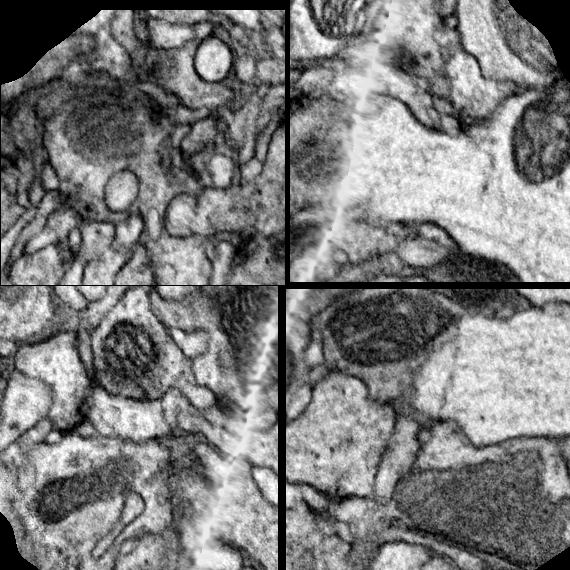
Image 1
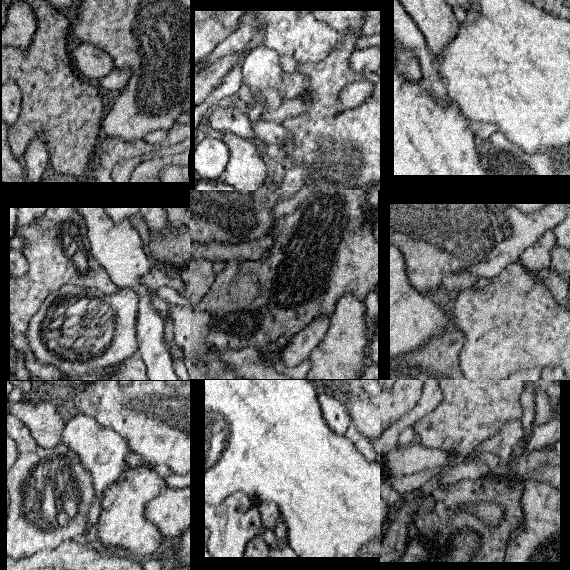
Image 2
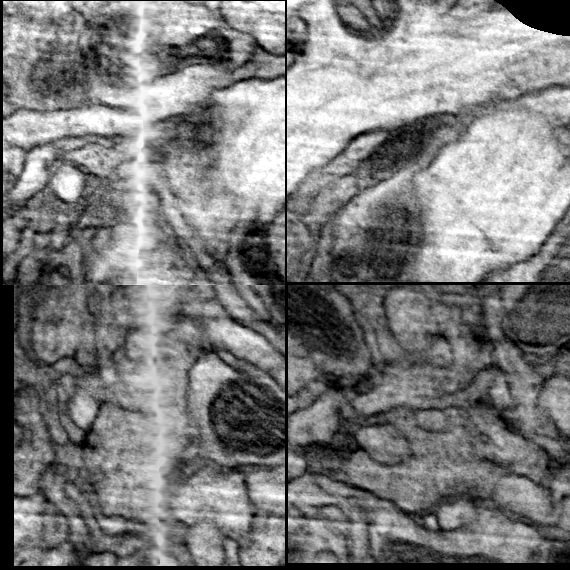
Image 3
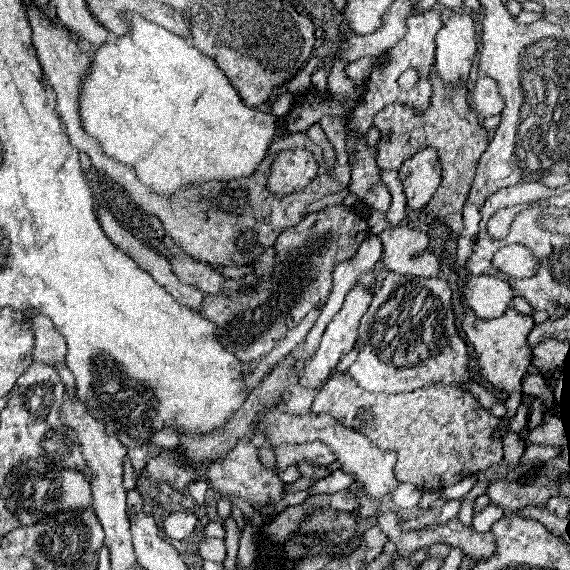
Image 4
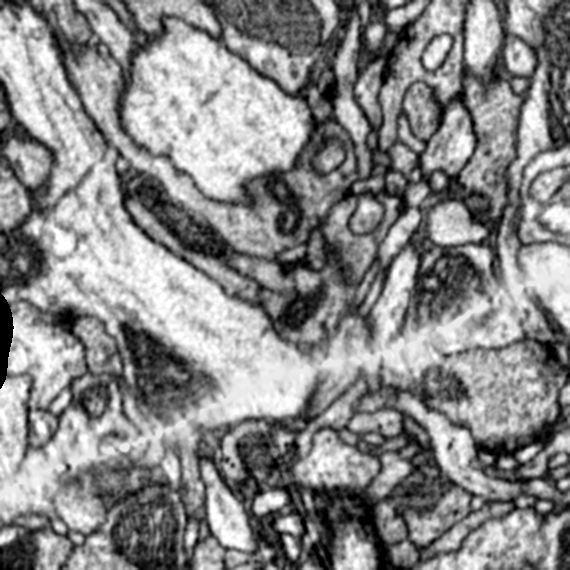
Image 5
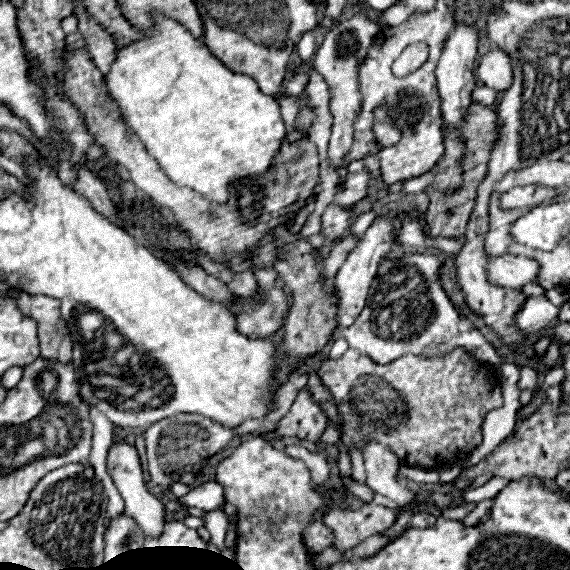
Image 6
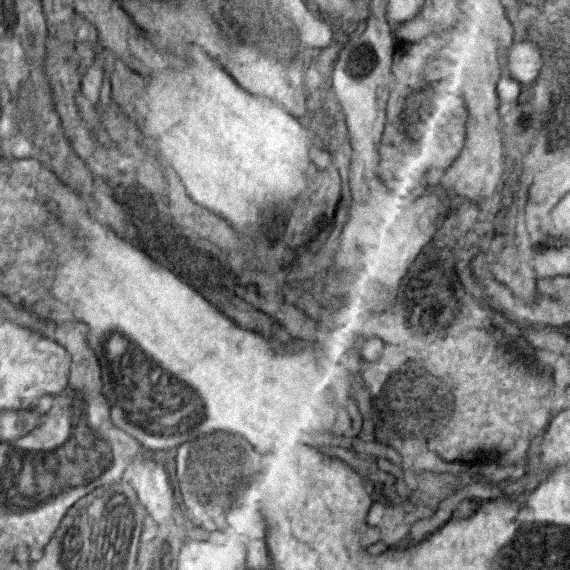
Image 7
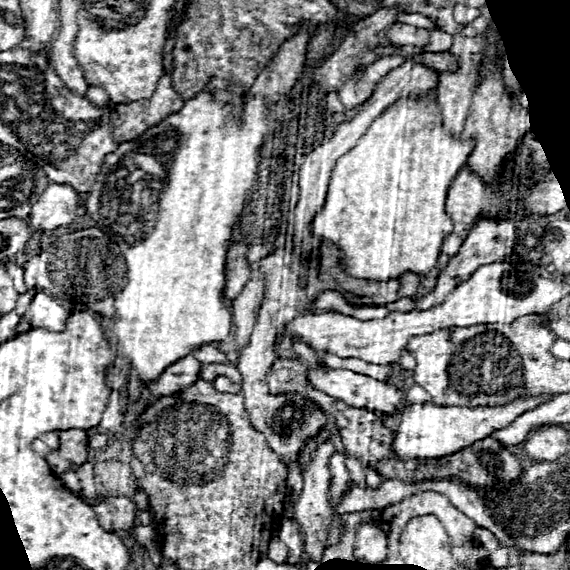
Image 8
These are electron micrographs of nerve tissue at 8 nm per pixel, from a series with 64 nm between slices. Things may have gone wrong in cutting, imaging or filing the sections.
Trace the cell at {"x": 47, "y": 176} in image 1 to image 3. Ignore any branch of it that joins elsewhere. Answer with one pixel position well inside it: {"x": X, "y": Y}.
{"x": 69, "y": 365}

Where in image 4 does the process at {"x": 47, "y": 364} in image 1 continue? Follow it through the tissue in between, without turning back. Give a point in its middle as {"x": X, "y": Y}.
{"x": 503, "y": 355}

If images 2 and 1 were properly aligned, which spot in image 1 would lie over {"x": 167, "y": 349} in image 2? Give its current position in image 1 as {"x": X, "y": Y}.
{"x": 257, "y": 41}

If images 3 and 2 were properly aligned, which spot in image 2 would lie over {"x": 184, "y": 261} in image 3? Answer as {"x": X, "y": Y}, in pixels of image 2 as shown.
{"x": 280, "y": 20}

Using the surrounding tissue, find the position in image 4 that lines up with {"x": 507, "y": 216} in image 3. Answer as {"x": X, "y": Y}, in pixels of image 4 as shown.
{"x": 174, "y": 85}

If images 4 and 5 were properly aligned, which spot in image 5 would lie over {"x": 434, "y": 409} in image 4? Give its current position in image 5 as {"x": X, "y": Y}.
{"x": 504, "y": 370}

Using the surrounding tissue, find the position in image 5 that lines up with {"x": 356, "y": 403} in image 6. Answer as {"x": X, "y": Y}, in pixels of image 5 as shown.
{"x": 427, "y": 392}

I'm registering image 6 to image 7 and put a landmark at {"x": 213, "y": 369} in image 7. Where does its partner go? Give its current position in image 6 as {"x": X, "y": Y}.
{"x": 185, "y": 348}

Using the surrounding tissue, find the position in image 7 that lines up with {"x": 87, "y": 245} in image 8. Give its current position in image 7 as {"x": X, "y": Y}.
{"x": 193, "y": 459}

